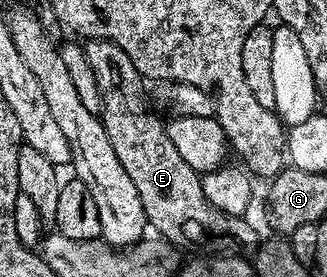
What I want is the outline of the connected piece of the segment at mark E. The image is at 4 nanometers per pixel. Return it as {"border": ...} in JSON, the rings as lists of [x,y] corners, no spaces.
{"border":[[[88,39],[83,44],[85,50],[85,58],[89,58],[89,66],[93,66],[93,74],[97,74],[97,87],[101,90],[101,98],[103,99],[103,111],[101,113],[101,119],[105,126],[105,134],[109,134],[109,142],[113,142],[113,151],[117,153],[117,158],[121,158],[121,166],[125,166],[125,171],[129,173],[129,178],[133,178],[133,186],[137,186],[137,192],[141,194],[141,200],[143,202],[143,209],[147,214],[147,223],[152,229],[156,228],[158,235],[167,242],[182,246],[183,243],[192,244],[195,248],[200,248],[200,253],[203,254],[230,254],[232,256],[243,256],[244,253],[251,254],[258,249],[261,243],[261,235],[254,228],[253,225],[247,221],[247,218],[243,216],[230,216],[225,214],[221,210],[217,210],[209,202],[209,198],[205,198],[205,190],[203,189],[203,181],[200,173],[193,170],[193,166],[189,166],[189,162],[185,162],[185,158],[181,158],[180,152],[177,151],[177,146],[173,146],[172,140],[169,138],[164,121],[158,120],[153,113],[147,109],[147,100],[143,97],[143,84],[145,85],[144,77],[140,76],[137,66],[133,66],[133,62],[129,58],[129,54],[125,54],[125,50],[121,50],[121,46],[117,46],[113,42],[108,40],[92,40]]]}

